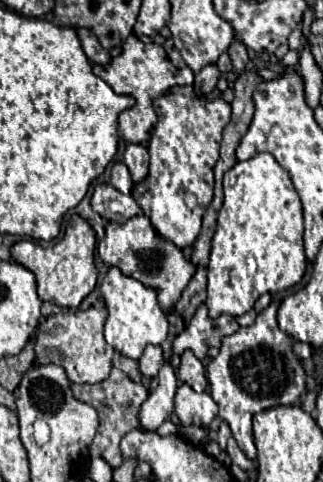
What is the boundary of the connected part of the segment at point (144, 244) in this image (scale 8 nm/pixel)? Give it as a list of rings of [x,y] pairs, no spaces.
[[[138,214],[136,218],[130,218],[124,224],[116,224],[110,222],[106,228],[106,236],[102,242],[102,250],[98,252],[98,256],[110,264],[116,266],[120,270],[124,270],[124,274],[144,282],[146,286],[156,288],[158,292],[158,302],[160,306],[168,312],[170,308],[174,308],[174,304],[178,302],[182,290],[186,288],[186,284],[190,282],[190,278],[194,276],[196,268],[184,258],[182,250],[176,248],[172,242],[160,238],[150,220],[142,214]]]

